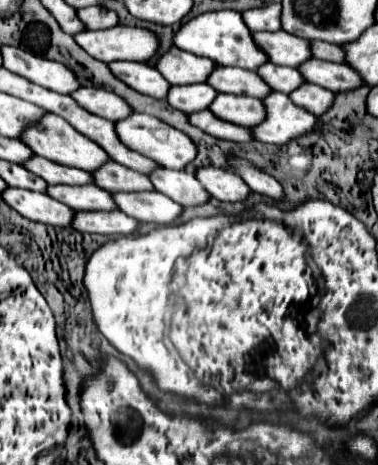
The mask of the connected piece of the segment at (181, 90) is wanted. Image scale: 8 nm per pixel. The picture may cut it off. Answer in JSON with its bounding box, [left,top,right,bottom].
[167,83,217,113]

